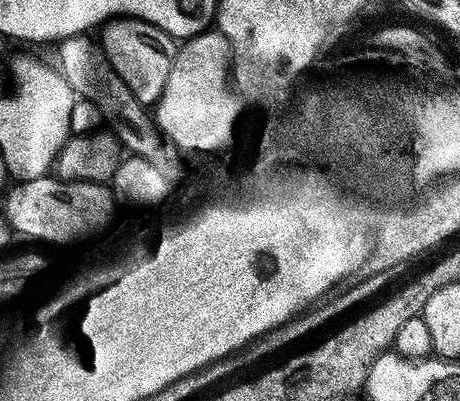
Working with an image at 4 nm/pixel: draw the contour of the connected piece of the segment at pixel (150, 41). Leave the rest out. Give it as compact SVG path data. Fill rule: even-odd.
M112 18L102 25L102 32L101 51L121 82L125 82L125 86L129 86L129 90L145 106L158 104L165 84L169 82L171 62L177 51L176 41L149 22L130 18Z

